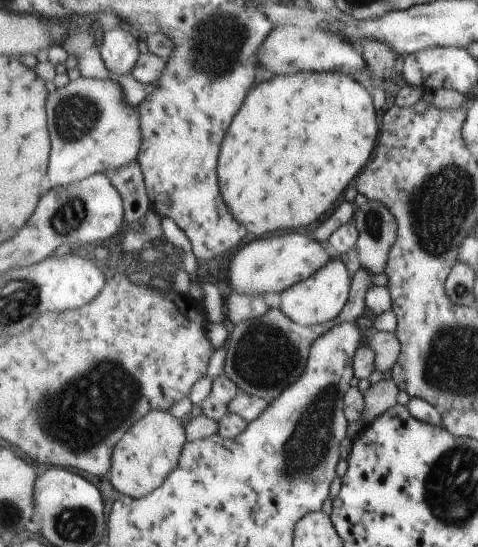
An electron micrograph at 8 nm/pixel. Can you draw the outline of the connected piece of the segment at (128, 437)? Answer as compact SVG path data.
M149 411L137 424L134 424L118 442L109 480L120 494L133 498L151 494L157 490L179 464L183 446L187 444L185 424L171 411Z

